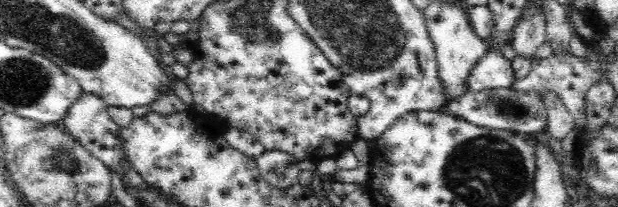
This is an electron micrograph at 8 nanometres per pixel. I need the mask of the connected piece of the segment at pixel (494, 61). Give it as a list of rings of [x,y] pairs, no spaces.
[[[489,50],[466,76],[466,91],[508,89],[514,82],[511,62],[502,53]]]

